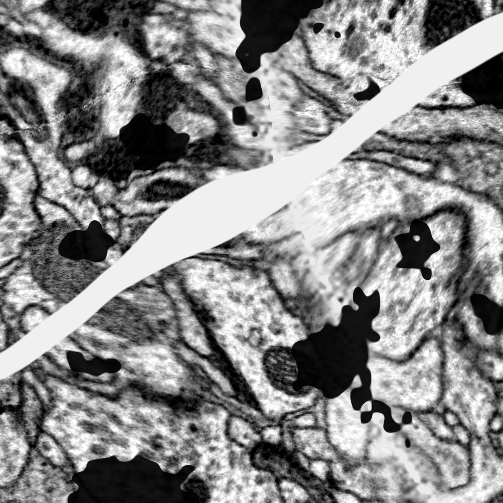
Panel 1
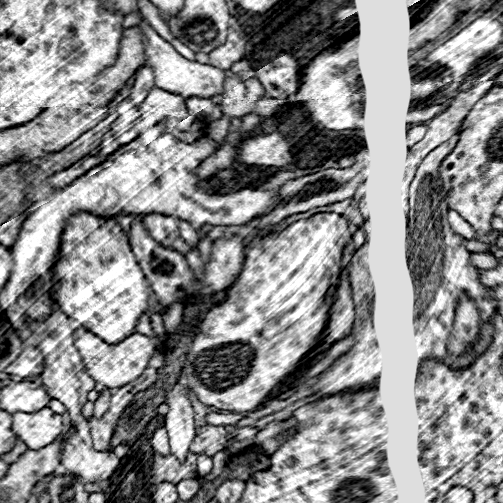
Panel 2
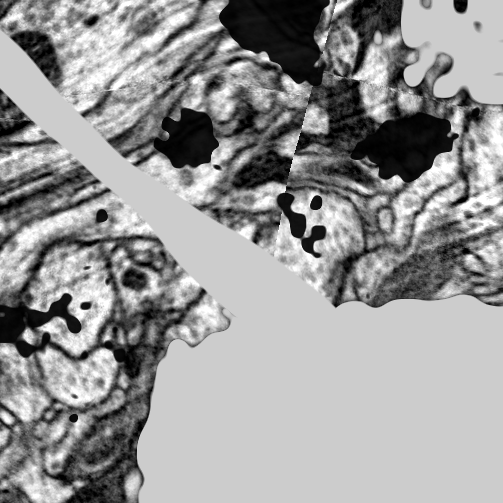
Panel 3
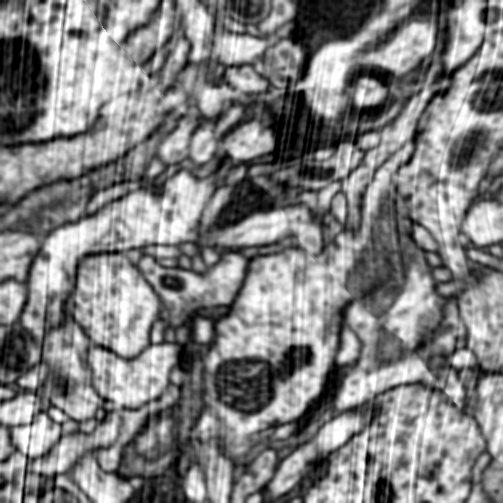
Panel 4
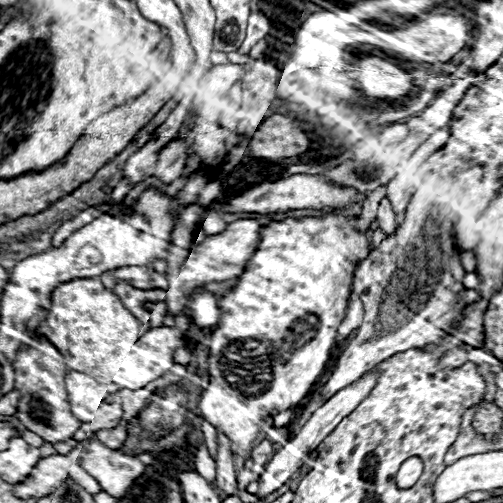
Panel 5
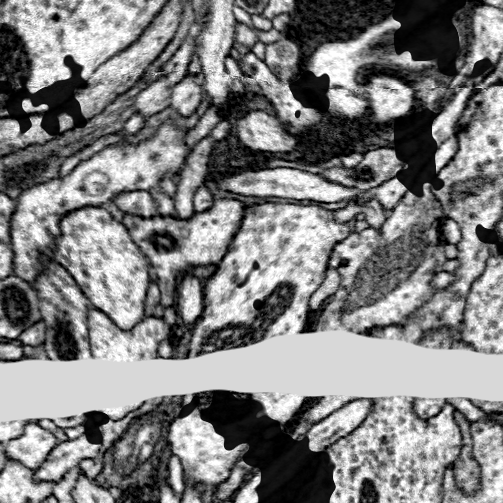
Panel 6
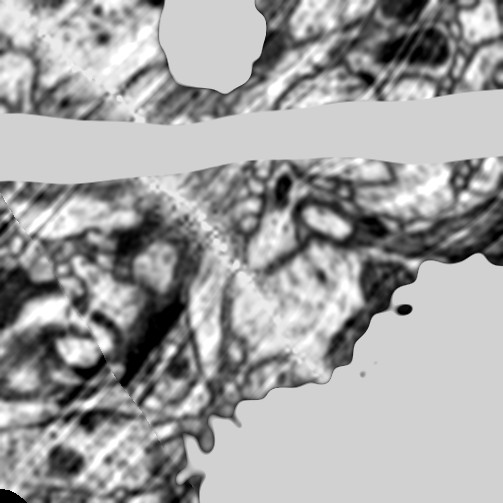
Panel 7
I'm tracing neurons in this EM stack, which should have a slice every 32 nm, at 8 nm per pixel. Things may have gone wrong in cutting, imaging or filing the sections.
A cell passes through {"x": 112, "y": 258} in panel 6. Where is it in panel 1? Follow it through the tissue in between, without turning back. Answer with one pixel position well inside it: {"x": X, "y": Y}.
{"x": 410, "y": 289}

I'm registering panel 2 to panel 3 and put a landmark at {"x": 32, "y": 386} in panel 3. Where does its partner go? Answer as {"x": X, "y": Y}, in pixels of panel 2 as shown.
{"x": 74, "y": 373}

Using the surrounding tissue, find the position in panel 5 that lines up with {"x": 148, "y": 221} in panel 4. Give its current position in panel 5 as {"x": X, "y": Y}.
{"x": 118, "y": 242}

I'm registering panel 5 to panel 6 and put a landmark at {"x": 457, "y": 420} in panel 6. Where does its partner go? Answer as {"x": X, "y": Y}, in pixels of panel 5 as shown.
{"x": 480, "y": 371}

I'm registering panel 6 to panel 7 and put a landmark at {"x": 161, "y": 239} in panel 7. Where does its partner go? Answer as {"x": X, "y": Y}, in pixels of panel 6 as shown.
{"x": 235, "y": 127}

